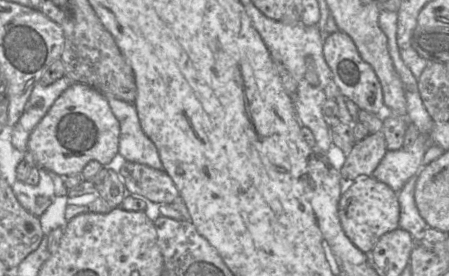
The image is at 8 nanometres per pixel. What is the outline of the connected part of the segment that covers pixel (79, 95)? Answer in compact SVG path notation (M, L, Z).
M75 82L53 103L30 134L28 151L47 171L61 177L81 174L90 161L109 165L119 150L120 126L105 96L95 88Z

